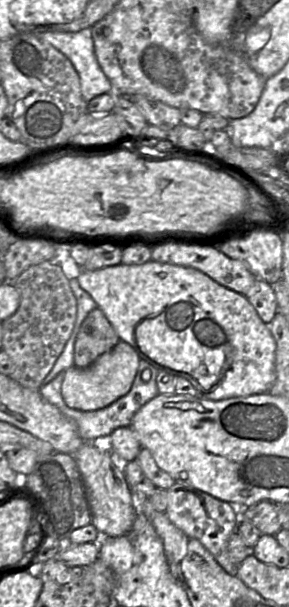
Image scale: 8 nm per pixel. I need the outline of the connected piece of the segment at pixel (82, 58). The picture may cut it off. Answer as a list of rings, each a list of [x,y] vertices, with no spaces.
[[[91,28],[77,32],[44,31],[39,35],[70,60],[79,75],[81,93],[87,102],[98,95],[113,93],[113,86],[95,56]]]

